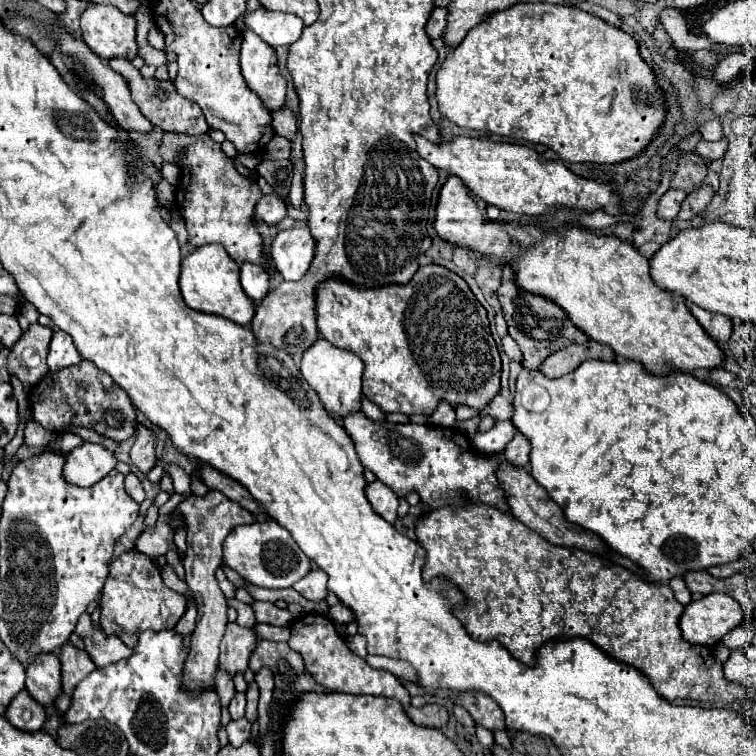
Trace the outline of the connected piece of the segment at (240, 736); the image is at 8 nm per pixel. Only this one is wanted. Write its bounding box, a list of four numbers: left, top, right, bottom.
[226,717,252,747]

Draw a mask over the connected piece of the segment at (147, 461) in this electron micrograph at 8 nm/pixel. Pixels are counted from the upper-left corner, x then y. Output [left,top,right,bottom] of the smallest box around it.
[130,425,158,475]

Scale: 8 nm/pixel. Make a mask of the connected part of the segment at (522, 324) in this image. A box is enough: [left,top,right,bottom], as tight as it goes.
[498,277,588,369]

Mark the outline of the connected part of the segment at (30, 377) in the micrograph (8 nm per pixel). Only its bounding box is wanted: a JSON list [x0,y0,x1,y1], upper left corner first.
[8,323,52,391]

